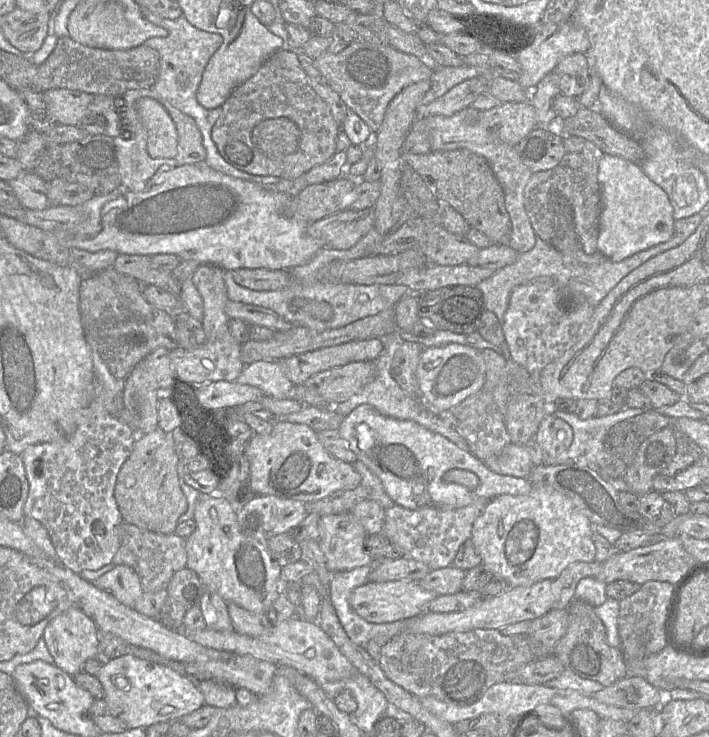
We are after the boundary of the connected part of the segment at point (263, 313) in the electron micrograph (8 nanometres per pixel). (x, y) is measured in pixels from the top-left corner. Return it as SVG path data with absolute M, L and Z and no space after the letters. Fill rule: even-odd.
M229 300L225 306L225 313L230 320L240 319L247 324L264 326L274 331L294 327L289 321L269 309L241 302Z

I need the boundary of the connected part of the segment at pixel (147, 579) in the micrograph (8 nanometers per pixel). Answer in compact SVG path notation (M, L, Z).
M125 521L120 525L120 542L129 548L137 559L137 572L143 592L154 592L166 589L172 576L187 567L185 539L179 535L151 532Z

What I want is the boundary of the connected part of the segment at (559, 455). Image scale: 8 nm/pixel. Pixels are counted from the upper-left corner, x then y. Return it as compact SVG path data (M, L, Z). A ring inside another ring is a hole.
M549 410L541 421L534 438L542 455L542 465L567 463L566 451L572 444L573 438L572 428Z

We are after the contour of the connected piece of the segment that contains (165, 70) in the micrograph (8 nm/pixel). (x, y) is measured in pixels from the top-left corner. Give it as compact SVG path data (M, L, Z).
M140 7L140 10L145 19L157 26L163 27L168 32L168 35L165 37L152 37L144 43L146 46L156 50L160 55L160 71L158 79L153 85L153 90L172 106L195 120L202 135L203 145L206 150L206 165L223 174L253 181L260 185L275 184L279 181L280 178L276 176L253 175L230 165L220 155L212 139L212 128L221 115L222 108L221 106L214 109L204 108L199 104L196 93L207 63L223 43L222 36L194 27L183 14L177 19L168 19L153 13L145 7Z

